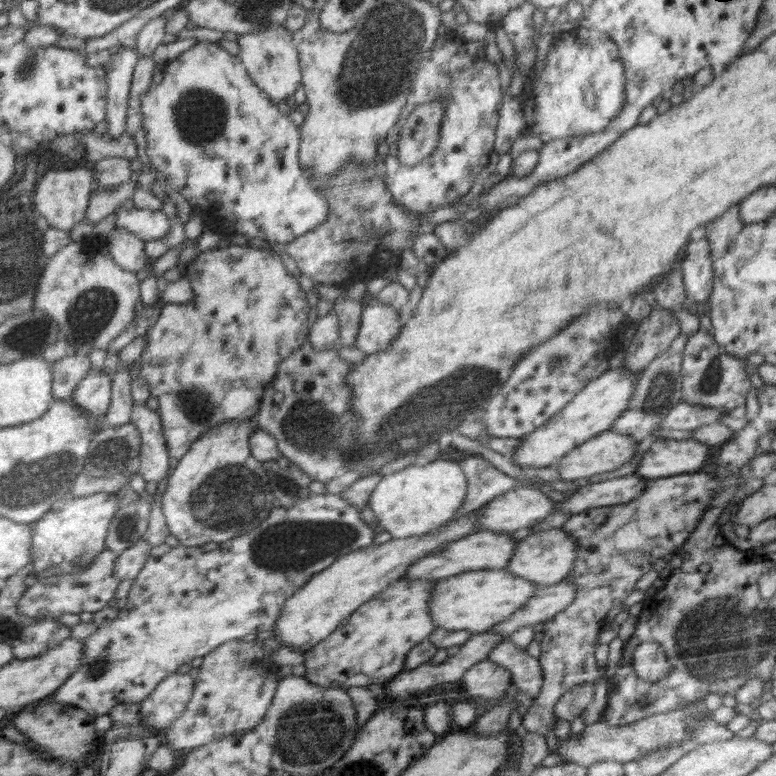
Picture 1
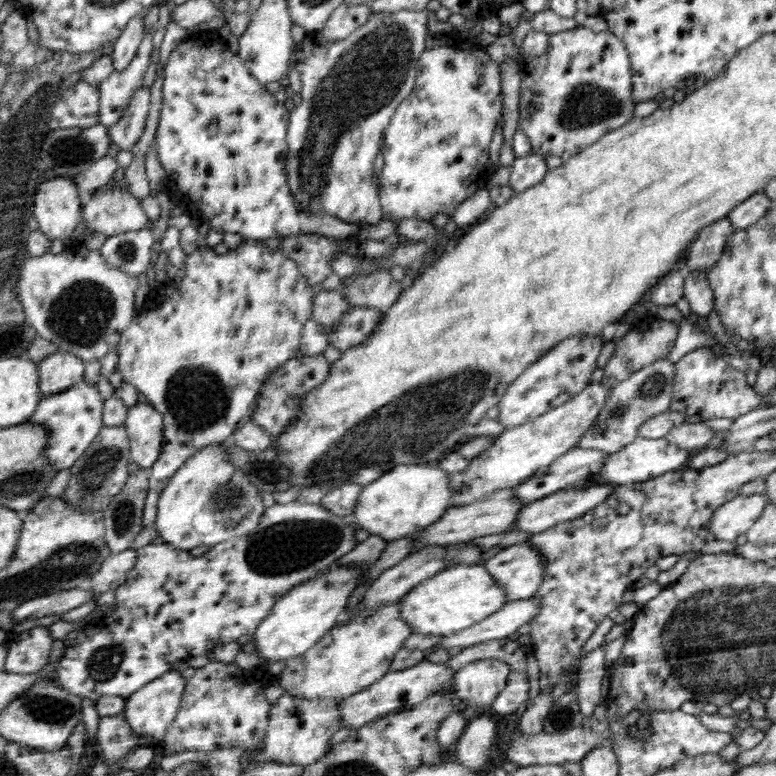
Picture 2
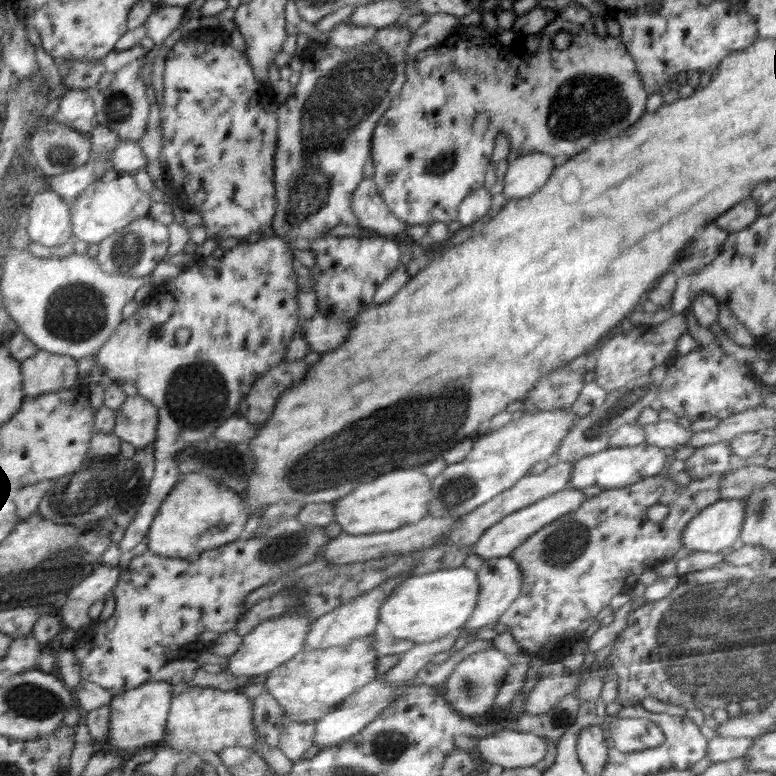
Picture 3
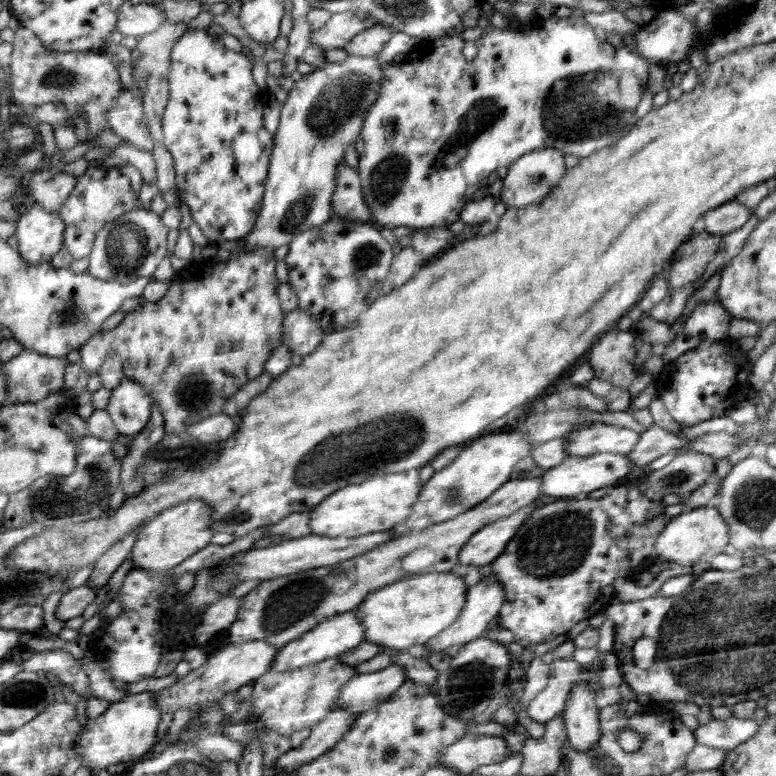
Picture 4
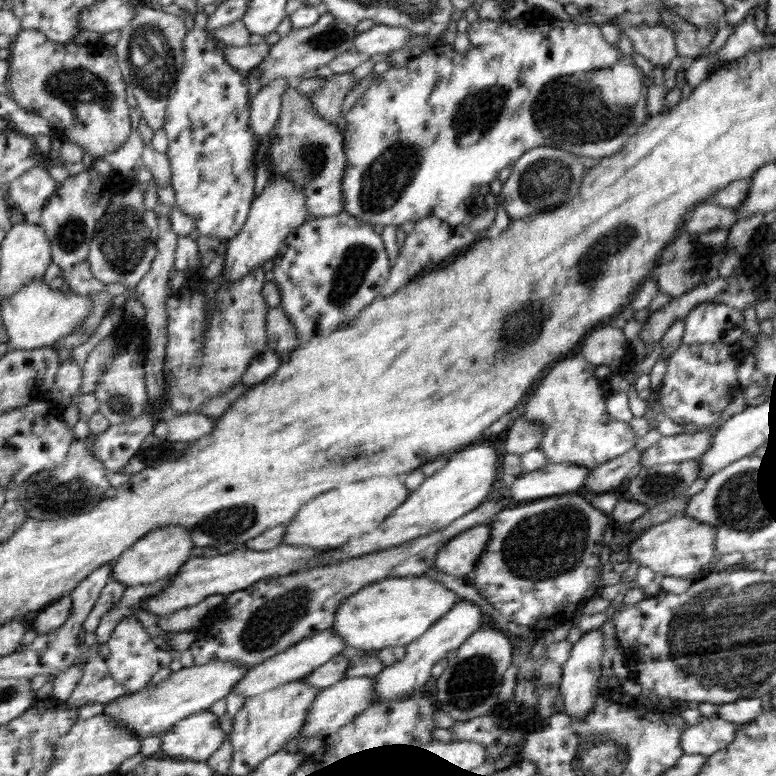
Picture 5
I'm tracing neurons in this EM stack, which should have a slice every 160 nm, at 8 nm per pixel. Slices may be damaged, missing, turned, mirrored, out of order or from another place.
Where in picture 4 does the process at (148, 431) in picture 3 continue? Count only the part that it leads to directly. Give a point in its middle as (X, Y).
(129, 406)

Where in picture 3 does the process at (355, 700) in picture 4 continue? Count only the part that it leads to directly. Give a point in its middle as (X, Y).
(411, 662)

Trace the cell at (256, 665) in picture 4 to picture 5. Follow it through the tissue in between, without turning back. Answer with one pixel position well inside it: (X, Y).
(149, 713)

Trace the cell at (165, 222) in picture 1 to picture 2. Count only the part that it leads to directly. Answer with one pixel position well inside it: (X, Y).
(112, 210)

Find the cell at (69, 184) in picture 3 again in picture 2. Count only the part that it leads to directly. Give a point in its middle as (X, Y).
(100, 173)

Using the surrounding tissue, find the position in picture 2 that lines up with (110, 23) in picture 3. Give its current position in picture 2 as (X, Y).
(110, 23)

